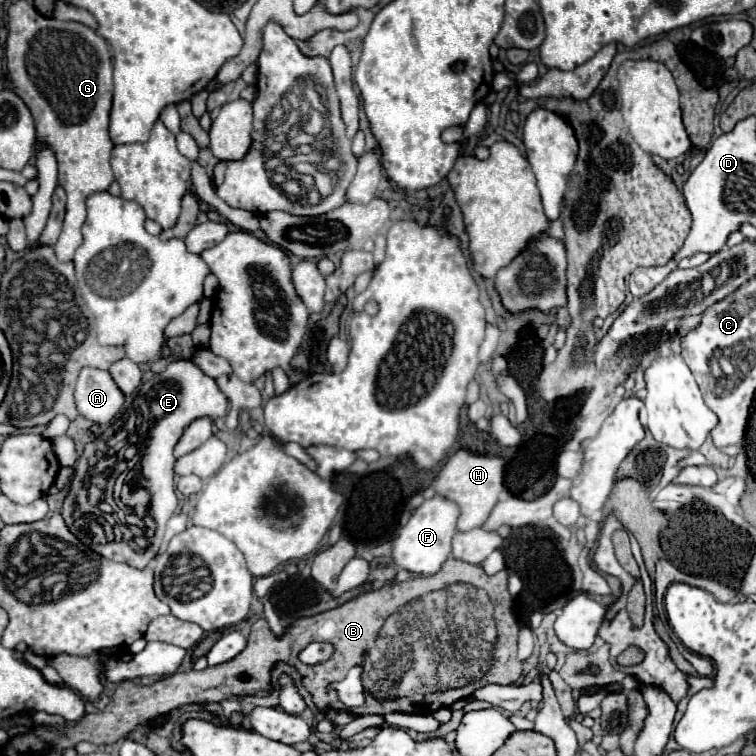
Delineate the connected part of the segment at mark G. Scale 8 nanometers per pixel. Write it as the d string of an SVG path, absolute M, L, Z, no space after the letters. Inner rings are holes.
M9 8L9 34L5 42L5 56L13 88L17 96L21 96L23 102L29 106L35 118L37 138L49 144L59 162L59 184L67 192L67 212L61 236L53 248L57 258L61 262L67 262L73 258L77 246L83 242L81 224L85 222L87 196L107 190L113 182L113 172L109 164L109 156L113 150L113 142L109 138L109 100L113 90L109 44L85 24L61 22L57 18L41 16L35 8Z

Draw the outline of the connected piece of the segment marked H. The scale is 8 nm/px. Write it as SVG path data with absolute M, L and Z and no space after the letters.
M461 448L441 468L439 476L433 482L433 488L437 494L459 504L461 514L457 520L457 528L461 532L481 526L481 522L485 522L485 518L489 516L489 510L493 510L493 506L497 504L497 496L503 490L503 464L505 460L499 456L475 454Z

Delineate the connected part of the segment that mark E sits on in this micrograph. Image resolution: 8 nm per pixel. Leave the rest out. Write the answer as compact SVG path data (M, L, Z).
M181 358L175 362L169 362L169 366L155 374L151 380L143 382L141 388L137 388L137 394L131 402L131 406L111 424L111 428L105 432L105 438L115 434L119 428L127 426L129 422L139 422L139 430L143 430L143 456L141 456L141 468L137 482L141 484L143 490L151 494L149 500L149 516L157 524L155 532L155 544L151 544L145 550L131 550L127 542L107 542L101 546L93 546L93 550L113 562L123 562L133 568L145 568L159 552L159 536L165 530L167 520L173 516L177 508L177 496L175 496L175 474L173 474L173 446L181 438L185 426L193 422L193 418L209 416L209 418L219 418L225 416L229 410L229 400L227 396L219 390L217 382L207 376L193 360Z

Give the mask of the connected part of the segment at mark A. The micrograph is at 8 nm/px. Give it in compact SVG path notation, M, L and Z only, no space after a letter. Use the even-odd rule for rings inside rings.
M85 368L75 388L75 404L79 414L95 424L110 424L119 414L125 394L119 390L107 370Z

